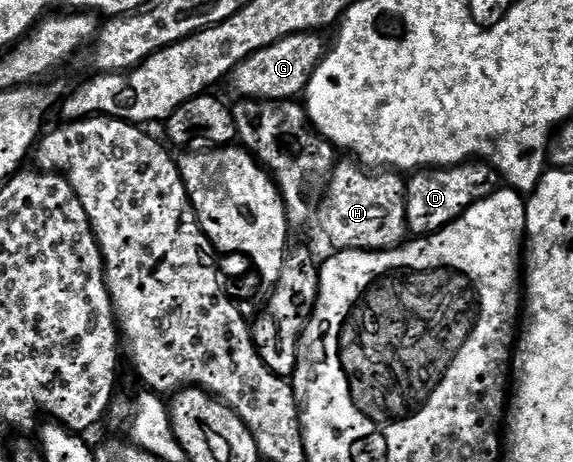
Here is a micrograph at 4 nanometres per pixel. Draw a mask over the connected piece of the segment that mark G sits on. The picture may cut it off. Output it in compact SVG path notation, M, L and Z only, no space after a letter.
M297 32L240 62L240 66L236 66L232 73L234 88L239 92L237 95L248 100L292 100L301 97L316 66L328 51L327 41L322 41L320 37L318 32Z

